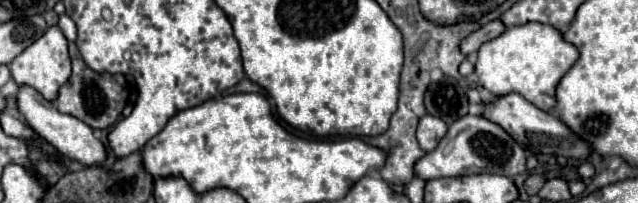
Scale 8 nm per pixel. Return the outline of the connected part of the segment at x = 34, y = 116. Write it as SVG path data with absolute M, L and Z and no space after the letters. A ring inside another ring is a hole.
M20 87L20 91L18 91L18 109L26 117L26 123L40 137L44 137L48 143L52 143L62 155L66 155L66 157L70 157L70 159L86 165L86 167L104 165L104 161L108 157L108 151L106 151L104 143L94 137L92 129L86 123L82 123L80 119L76 119L76 117L60 113L52 103L42 99L42 95L38 95L38 91L34 91L32 87Z

